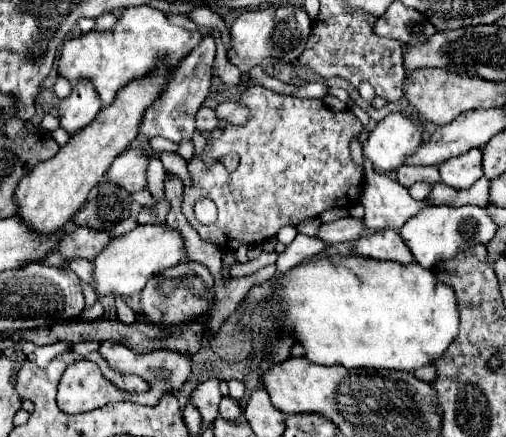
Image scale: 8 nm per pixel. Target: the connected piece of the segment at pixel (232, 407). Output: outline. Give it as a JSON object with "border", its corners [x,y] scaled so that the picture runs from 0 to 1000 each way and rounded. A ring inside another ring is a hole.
{"border":[[[453,904],[441,908],[433,924],[433,945],[445,954],[445,959],[464,959],[480,947],[480,941],[472,924],[457,913]]]}

